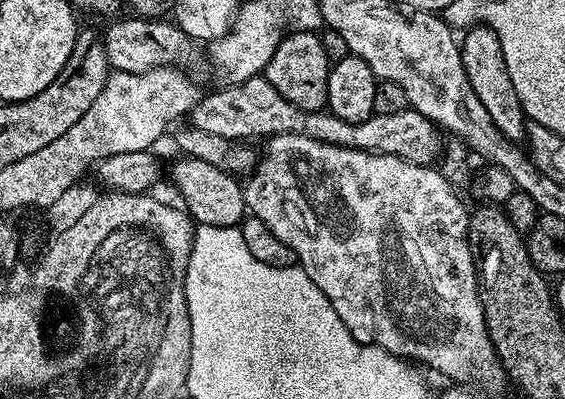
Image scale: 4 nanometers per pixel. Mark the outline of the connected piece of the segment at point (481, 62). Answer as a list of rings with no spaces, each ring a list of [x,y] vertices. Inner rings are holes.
[[[475,25],[468,29],[464,36],[460,41],[462,65],[465,66],[466,76],[473,86],[474,93],[503,136],[512,143],[520,143],[526,137],[527,119],[520,106],[520,99],[517,98],[517,92],[513,89],[513,82],[509,79],[509,72],[505,68],[500,39],[495,31],[483,25]]]

